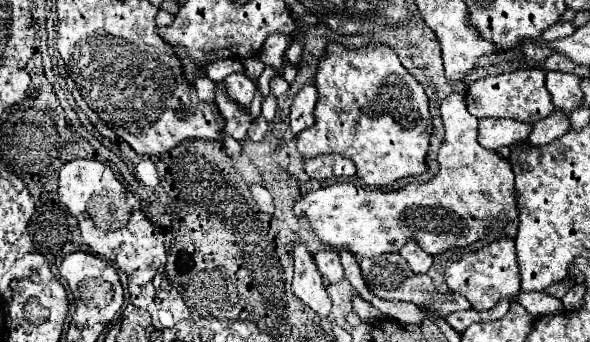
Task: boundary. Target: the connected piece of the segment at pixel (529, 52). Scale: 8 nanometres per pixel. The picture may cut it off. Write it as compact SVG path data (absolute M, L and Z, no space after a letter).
M534 42L524 44L524 58L504 64L476 66L462 78L454 80L452 94L440 104L440 116L444 122L444 142L438 150L438 172L428 182L410 182L400 190L382 192L364 186L354 186L352 182L336 182L332 186L320 188L296 200L296 216L308 216L314 234L334 246L348 248L358 258L372 258L386 252L400 252L408 238L416 238L420 248L436 256L450 248L470 246L486 236L486 218L502 218L506 222L518 218L514 176L508 168L508 160L500 158L496 152L480 148L476 140L478 118L474 118L464 104L464 94L468 86L486 76L498 76L500 72L514 72L524 68L540 70L544 66L544 56L556 54L554 48L536 46Z

